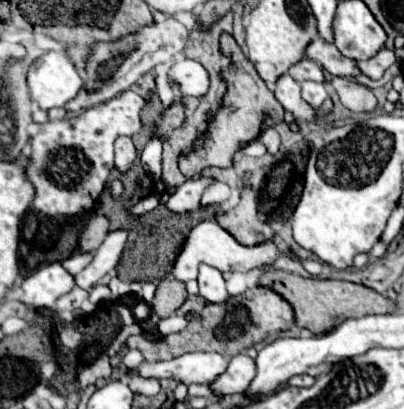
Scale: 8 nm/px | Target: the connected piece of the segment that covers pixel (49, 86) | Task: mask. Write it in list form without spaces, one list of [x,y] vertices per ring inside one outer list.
[[[47,52],[29,66],[27,86],[39,108],[51,110],[77,96],[81,90],[81,76],[67,54]]]

